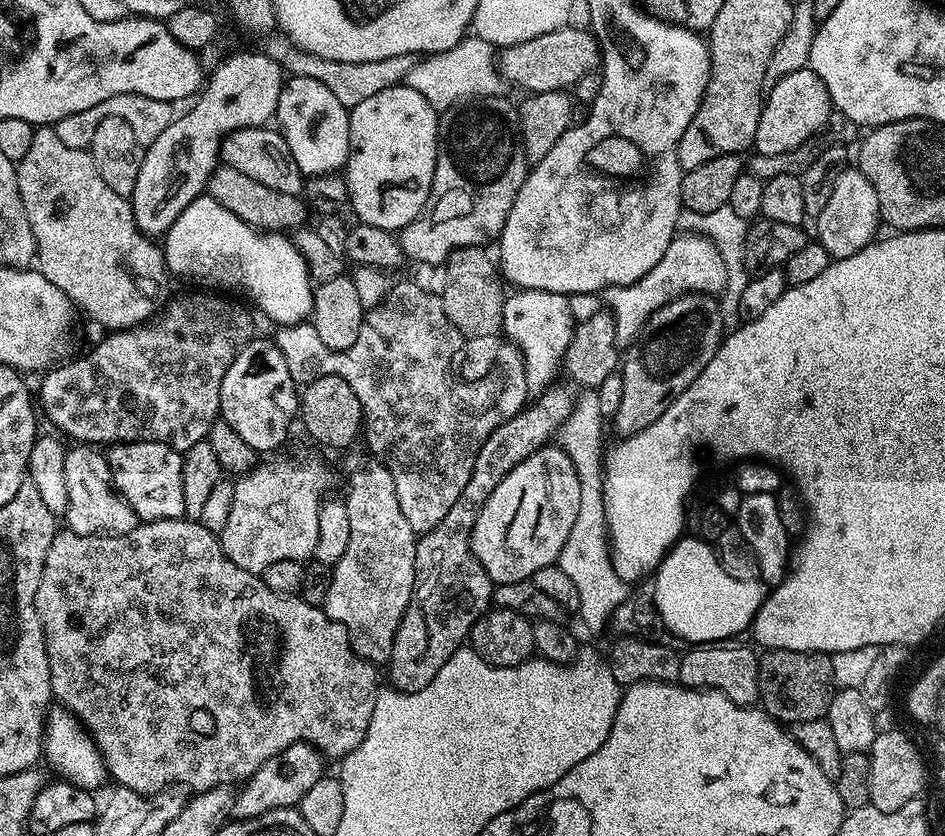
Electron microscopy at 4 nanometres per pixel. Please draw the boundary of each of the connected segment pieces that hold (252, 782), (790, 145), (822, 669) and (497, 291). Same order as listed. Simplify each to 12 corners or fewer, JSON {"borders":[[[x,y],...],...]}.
{"borders":[[[312,744],[286,746],[243,781],[239,819],[296,808],[326,774]],[[812,68],[767,89],[755,151],[794,150],[833,110]],[[765,651],[759,703],[773,721],[823,720],[832,656]],[[484,246],[454,250],[438,295],[465,338],[504,332],[505,285]]]}

